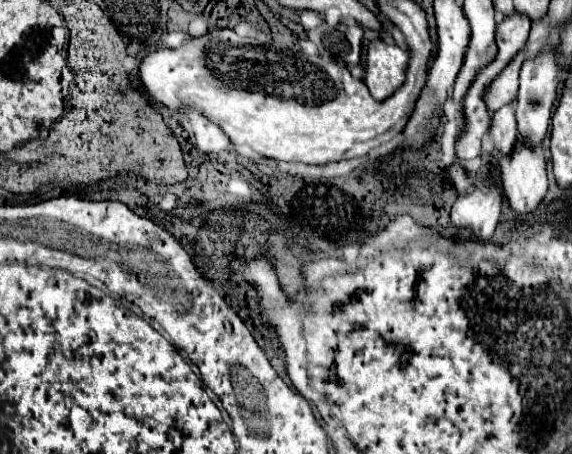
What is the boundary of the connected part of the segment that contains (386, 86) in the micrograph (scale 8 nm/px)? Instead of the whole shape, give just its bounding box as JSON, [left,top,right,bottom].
[364,40,408,100]

